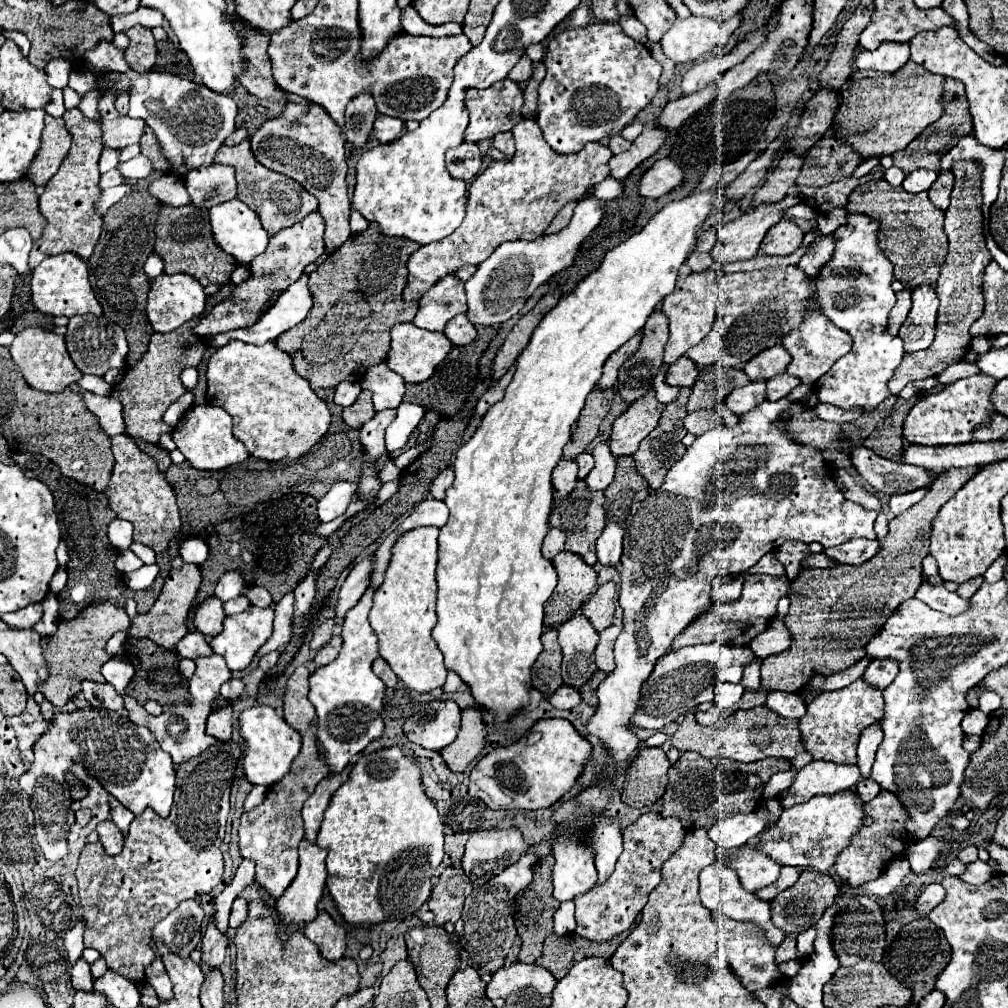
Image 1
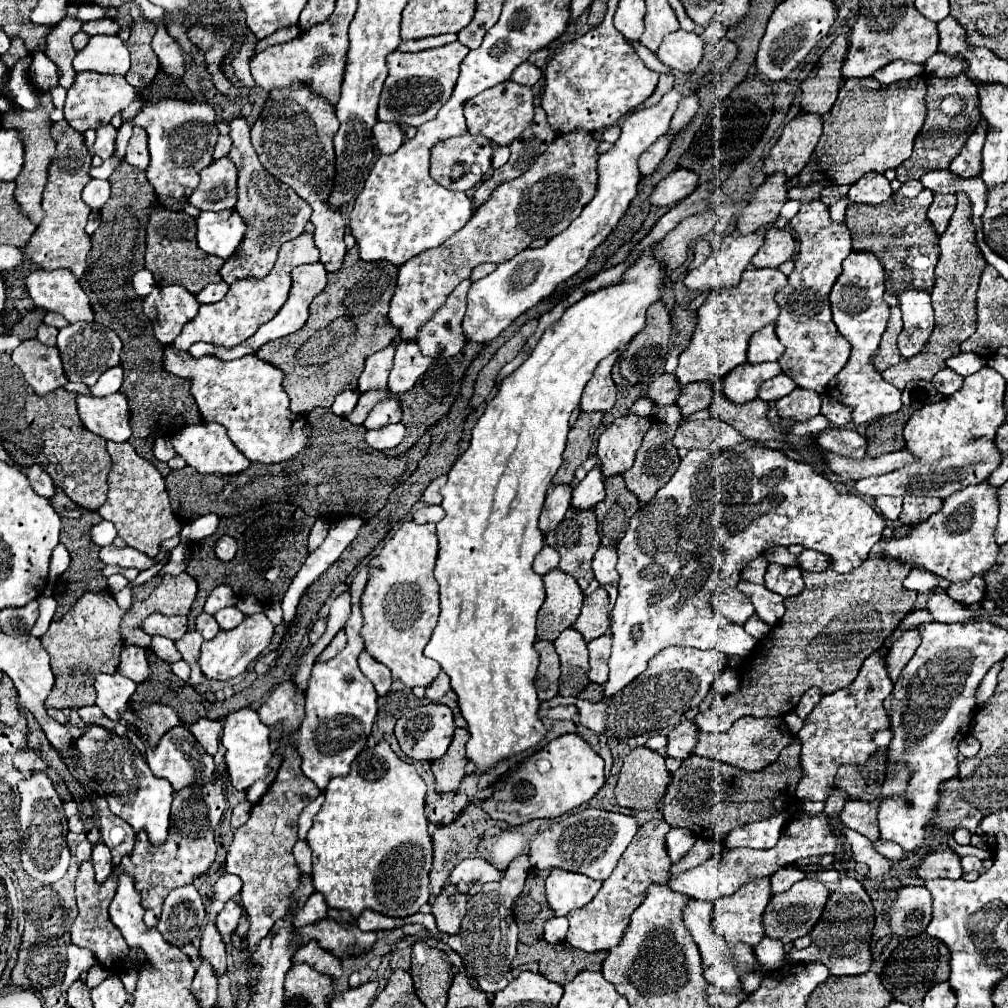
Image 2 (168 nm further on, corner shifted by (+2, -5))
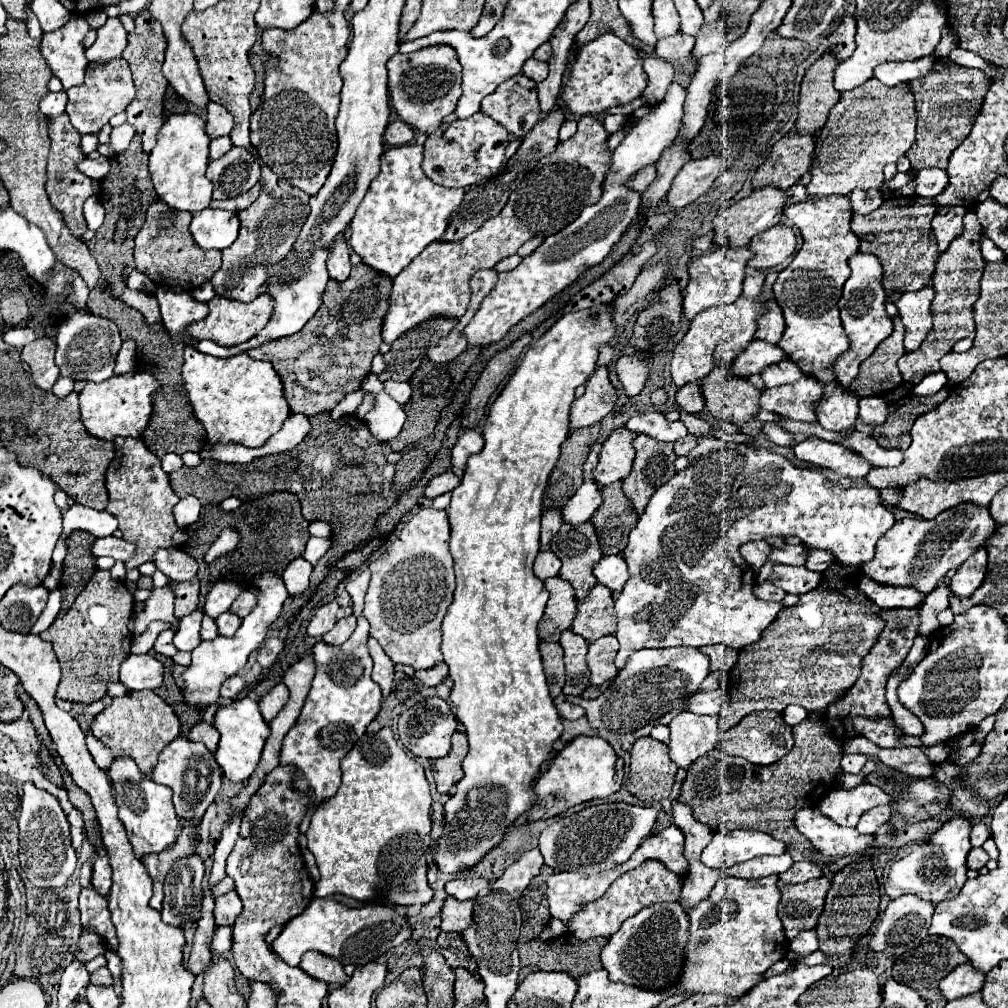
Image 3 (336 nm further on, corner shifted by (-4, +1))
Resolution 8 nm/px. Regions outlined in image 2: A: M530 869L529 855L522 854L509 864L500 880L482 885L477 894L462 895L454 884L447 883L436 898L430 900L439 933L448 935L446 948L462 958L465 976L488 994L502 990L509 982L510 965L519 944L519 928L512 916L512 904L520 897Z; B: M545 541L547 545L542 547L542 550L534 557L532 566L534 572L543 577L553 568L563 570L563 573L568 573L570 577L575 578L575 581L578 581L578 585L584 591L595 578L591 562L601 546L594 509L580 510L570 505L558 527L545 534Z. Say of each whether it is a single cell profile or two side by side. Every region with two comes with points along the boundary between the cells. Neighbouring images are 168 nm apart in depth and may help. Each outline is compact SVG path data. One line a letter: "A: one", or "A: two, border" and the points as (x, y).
A: two, border (468, 896), (466, 898), (465, 914), (460, 922), (459, 929), (455, 933), (448, 935)
B: two, border (547, 545), (551, 545), (559, 554), (557, 567)

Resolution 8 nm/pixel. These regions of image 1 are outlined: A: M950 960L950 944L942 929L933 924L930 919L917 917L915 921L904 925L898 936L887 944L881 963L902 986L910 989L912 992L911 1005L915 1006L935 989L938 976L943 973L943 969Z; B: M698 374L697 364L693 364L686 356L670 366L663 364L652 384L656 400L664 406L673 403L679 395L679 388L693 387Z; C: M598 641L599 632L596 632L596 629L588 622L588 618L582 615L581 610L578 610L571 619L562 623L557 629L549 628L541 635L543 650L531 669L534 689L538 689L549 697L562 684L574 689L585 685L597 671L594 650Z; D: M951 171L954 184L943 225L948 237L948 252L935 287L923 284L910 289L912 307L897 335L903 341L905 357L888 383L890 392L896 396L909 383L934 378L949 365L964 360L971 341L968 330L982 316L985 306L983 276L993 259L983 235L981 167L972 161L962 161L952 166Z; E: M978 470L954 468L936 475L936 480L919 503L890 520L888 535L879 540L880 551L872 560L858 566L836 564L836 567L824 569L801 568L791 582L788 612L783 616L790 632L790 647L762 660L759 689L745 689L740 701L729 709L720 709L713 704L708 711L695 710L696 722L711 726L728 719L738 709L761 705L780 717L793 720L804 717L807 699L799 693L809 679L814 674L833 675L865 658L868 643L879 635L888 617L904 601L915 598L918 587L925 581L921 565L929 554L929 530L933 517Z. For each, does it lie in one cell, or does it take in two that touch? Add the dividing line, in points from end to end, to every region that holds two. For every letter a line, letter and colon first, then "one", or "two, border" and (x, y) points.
A: one
B: two, border (668, 366), (664, 372), (664, 381), (678, 388)
C: two, border (557, 629), (557, 641), (562, 654), (560, 674), (563, 683)
D: two, border (935, 287), (934, 291), (938, 299), (938, 305), (933, 339), (925, 348), (905, 354)
E: two, border (798, 694), (796, 692), (771, 691), (765, 698), (765, 704)

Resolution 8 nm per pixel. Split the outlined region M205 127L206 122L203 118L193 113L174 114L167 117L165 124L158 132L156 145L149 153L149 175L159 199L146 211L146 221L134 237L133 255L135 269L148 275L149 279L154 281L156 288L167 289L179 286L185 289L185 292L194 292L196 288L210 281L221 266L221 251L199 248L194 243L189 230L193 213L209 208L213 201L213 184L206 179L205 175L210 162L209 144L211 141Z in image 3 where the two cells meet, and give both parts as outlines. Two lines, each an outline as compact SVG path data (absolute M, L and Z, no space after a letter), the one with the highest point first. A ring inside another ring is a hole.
M193 113L174 114L165 119L157 142L149 153L148 170L159 199L169 208L185 212L200 212L213 201L213 184L206 179L211 138L205 129L206 122Z
M162 199L151 204L146 211L146 221L134 237L133 255L135 269L144 272L154 281L156 288L179 286L191 293L212 279L220 269L221 251L199 248L190 234L190 221L193 213L169 208Z

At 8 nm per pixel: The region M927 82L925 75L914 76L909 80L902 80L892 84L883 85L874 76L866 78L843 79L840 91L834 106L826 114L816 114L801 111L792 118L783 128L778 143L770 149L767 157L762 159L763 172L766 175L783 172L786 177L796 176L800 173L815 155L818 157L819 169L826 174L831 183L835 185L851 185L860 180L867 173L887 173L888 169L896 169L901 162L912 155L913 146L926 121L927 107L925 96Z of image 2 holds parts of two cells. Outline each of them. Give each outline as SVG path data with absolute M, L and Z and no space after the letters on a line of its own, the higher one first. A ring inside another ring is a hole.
M925 75L914 76L883 85L874 76L866 78L843 79L834 106L822 115L823 132L813 155L818 157L819 169L826 174L835 185L851 185L867 173L887 173L888 169L896 169L901 162L912 155L913 146L926 121L927 107L925 96L927 82Z
M801 111L795 118L792 118L783 128L782 135L778 143L770 149L767 157L762 159L764 166L763 172L766 175L783 172L786 177L796 176L800 173L813 157L814 150L819 142L820 135L823 132L823 120L821 114Z

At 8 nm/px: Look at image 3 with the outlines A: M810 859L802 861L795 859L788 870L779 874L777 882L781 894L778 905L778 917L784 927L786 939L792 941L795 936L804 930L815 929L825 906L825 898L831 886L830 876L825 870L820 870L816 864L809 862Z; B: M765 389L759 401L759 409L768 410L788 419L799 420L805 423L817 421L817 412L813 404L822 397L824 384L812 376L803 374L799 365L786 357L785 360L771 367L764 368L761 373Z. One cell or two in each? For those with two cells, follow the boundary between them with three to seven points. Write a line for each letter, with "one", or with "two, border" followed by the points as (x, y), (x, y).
A: two, border (824, 874), (796, 883), (779, 880)
B: two, border (804, 375), (789, 383), (765, 388)

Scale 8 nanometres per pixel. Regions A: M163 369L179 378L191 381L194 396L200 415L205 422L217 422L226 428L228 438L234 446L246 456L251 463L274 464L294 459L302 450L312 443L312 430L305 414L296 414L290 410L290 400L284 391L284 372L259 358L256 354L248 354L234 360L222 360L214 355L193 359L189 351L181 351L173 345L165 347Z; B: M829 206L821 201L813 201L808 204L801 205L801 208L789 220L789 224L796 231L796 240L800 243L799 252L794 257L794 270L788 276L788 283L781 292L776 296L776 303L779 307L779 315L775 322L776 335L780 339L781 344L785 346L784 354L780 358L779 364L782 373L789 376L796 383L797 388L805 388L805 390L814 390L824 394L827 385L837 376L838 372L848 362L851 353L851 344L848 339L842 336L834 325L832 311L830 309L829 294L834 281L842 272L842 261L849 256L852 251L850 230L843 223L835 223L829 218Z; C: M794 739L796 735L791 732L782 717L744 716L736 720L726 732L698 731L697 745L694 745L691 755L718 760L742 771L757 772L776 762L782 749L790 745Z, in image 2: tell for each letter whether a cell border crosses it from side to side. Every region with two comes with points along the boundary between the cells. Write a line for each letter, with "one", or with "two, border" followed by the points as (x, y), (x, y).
A: one
B: one
C: one

